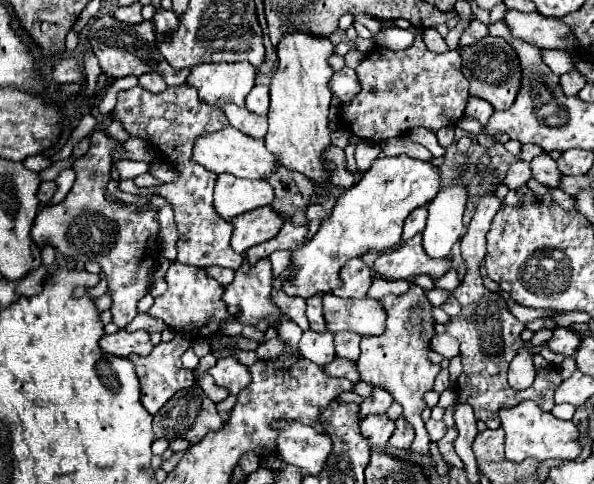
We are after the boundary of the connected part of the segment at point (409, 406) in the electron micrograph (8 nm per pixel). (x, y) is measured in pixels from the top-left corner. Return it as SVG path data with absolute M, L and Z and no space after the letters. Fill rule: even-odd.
M411 286L407 294L403 296L385 296L381 298L381 304L385 306L387 312L387 326L381 336L363 336L361 340L361 356L359 356L359 374L361 380L385 386L403 406L403 414L409 420L409 424L415 428L415 440L411 444L411 450L415 452L429 452L431 438L425 430L425 424L421 420L421 412L427 408L423 402L423 394L433 388L433 380L439 374L439 364L431 364L427 360L429 352L429 342L435 336L433 330L433 316L431 310L433 306L425 298L423 288Z

